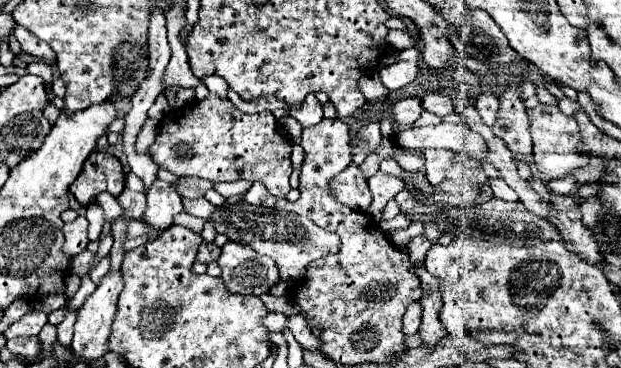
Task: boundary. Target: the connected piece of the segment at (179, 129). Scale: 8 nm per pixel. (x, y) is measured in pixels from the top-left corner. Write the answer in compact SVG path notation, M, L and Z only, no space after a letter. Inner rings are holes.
M215 93L165 117L155 143L149 147L149 155L159 167L181 177L201 177L211 183L239 179L263 181L275 197L285 197L291 189L291 141L277 131L273 113L263 111L247 115Z

